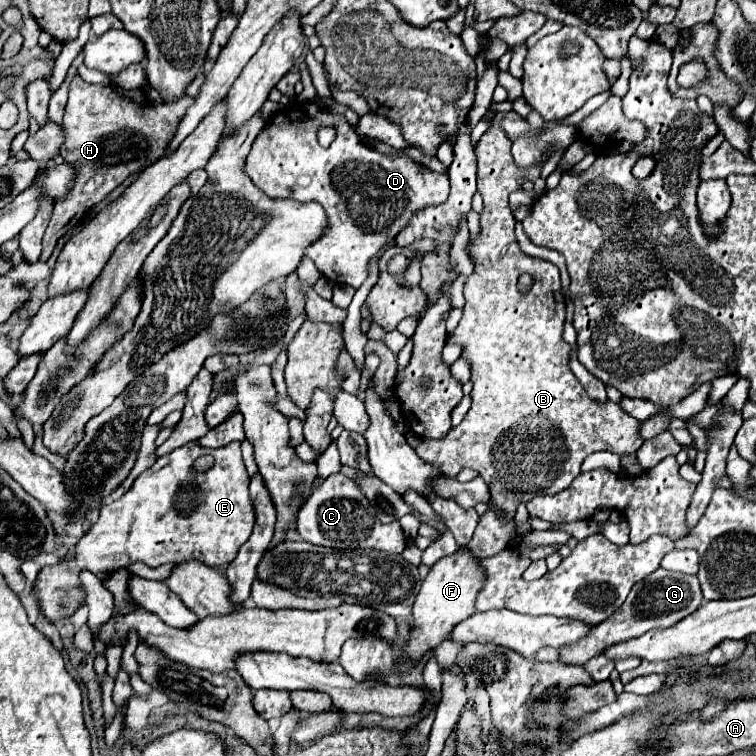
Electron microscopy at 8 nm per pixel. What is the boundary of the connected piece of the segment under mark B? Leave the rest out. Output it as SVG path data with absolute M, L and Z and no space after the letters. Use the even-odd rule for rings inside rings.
M491 127L477 143L477 159L479 159L477 189L479 189L479 193L483 195L481 235L479 235L477 239L469 241L469 247L467 247L467 253L469 253L469 255L473 257L473 261L475 261L475 269L473 269L473 273L469 275L469 279L465 281L465 299L467 299L467 303L465 303L465 307L463 307L463 317L461 317L457 329L455 329L447 339L447 341L451 341L451 343L459 343L459 345L465 345L465 347L467 347L467 349L463 351L463 357L471 363L471 369L473 369L473 375L471 375L471 381L473 381L473 385L475 385L473 391L471 391L473 405L471 405L469 413L465 415L465 419L461 421L461 425L453 427L447 437L443 437L441 441L425 441L425 439L423 439L421 445L415 449L417 455L419 455L423 461L429 461L431 465L441 467L443 475L447 475L447 477L455 477L463 467L471 467L471 469L479 471L481 477L485 479L485 483L489 485L489 489L491 489L491 507L489 507L487 513L481 517L481 521L479 521L479 525L477 525L477 529L475 529L475 537L471 539L471 545L469 545L469 551L471 551L475 557L493 557L493 555L497 555L499 551L511 547L511 543L515 541L515 539L513 539L513 537L515 537L515 529L511 527L511 523L503 525L501 519L499 519L499 515L509 515L509 517L513 517L519 503L527 503L527 501L531 501L531 499L537 497L537 495L555 495L555 493L561 493L563 489L567 489L567 487L571 485L571 481L581 473L581 463L583 463L583 459L585 459L587 455L591 455L591 453L595 453L595 451L609 451L609 453L617 453L617 455L629 455L629 453L635 453L635 451L643 445L643 437L639 435L639 431L641 431L641 421L635 419L635 417L631 417L629 413L625 413L625 411L623 411L619 405L615 405L613 401L605 401L605 403L591 401L591 397L587 395L587 391L581 387L581 383L575 379L575 375L573 375L571 369L569 369L569 351L571 351L571 347L569 347L569 343L565 343L563 337L561 337L561 333L563 333L563 323L565 323L565 297L563 297L563 291L561 291L559 269L557 269L553 263L549 263L549 261L529 257L529 255L525 255L525 253L519 249L517 239L515 239L515 233L513 233L515 219L513 219L513 213L511 213L511 207L509 207L509 193L513 193L515 189L521 189L521 183L523 183L525 179L531 179L531 181L539 179L543 165L541 165L541 161L539 161L537 165L533 165L533 167L529 167L529 169L517 167L517 165L513 163L511 144L511 140L507 139L507 135L505 135L499 127ZM523 273L527 273L527 275L533 277L533 287L531 287L527 293L521 293L521 291L517 289L517 281L519 281L519 277L521 277Z

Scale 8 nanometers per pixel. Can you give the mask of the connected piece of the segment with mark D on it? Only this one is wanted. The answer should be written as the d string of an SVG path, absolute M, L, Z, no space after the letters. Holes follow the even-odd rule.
M297 101L267 121L265 129L261 129L247 155L247 175L269 197L293 197L297 201L317 201L323 205L329 217L329 233L325 233L325 237L313 243L305 253L315 263L315 267L325 273L327 279L333 279L335 283L347 283L353 289L359 289L367 279L369 259L393 237L397 237L397 233L409 223L413 211L425 205L439 205L449 197L447 173L435 173L427 167L421 169L421 165L411 157L389 157L375 151L373 147L363 145L341 113L329 111L327 107L313 101ZM323 125L337 127L337 137L329 147L321 147L317 141L317 131Z

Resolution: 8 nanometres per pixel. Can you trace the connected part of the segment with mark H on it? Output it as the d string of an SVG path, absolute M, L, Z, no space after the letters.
M79 75L73 77L63 121L65 143L61 145L59 155L75 169L75 177L69 197L55 203L51 221L43 235L43 251L39 261L47 261L51 257L59 237L77 225L83 213L103 201L131 173L145 167L153 159L163 157L167 141L171 141L175 133L181 113L185 113L185 109L177 109L177 105L145 103L145 93L141 89L127 91L117 85L91 85Z

